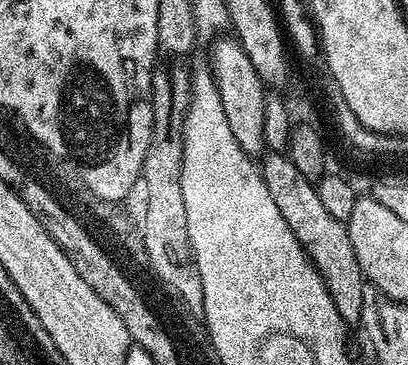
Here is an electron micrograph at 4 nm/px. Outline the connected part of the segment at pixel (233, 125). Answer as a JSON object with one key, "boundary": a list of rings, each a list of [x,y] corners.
{"boundary":[[[234,38],[216,39],[211,48],[211,65],[209,71],[221,98],[221,106],[225,110],[225,119],[229,122],[229,131],[237,138],[237,146],[248,156],[255,158],[266,149],[265,142],[265,102],[269,92],[263,79],[253,70],[253,62],[249,62],[249,54]]]}

